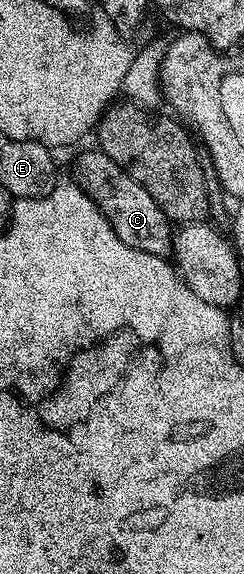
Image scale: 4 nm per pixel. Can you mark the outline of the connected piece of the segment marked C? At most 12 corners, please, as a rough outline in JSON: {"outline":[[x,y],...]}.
{"outline":[[99,148],[75,178],[131,248],[168,255],[171,219]]}

